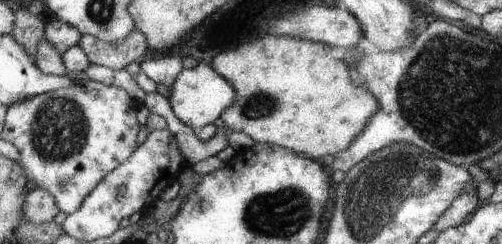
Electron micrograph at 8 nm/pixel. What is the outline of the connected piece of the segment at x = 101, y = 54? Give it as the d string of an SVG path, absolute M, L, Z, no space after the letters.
M135 28L131 32L131 36L118 43L110 43L84 34L81 35L78 45L94 65L103 65L118 71L139 60L147 52L148 39Z

